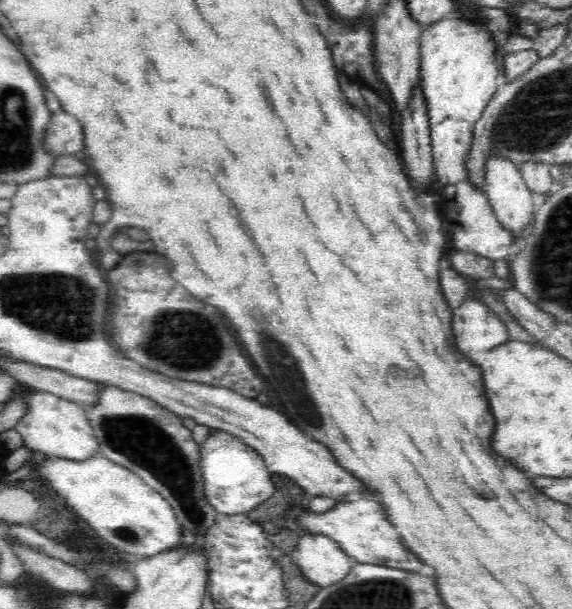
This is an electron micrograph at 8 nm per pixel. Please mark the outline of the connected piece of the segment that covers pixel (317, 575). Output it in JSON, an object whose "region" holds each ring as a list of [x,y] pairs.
{"region":[[[306,532],[301,535],[290,559],[309,582],[320,587],[331,586],[343,580],[356,562],[330,538]]]}

